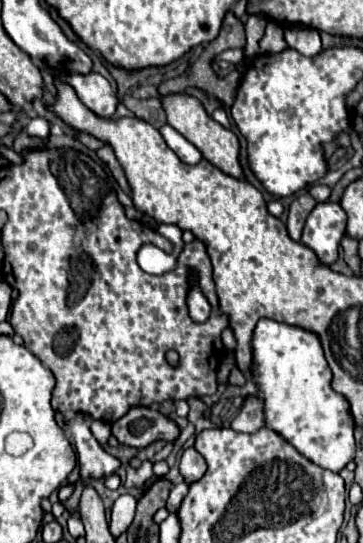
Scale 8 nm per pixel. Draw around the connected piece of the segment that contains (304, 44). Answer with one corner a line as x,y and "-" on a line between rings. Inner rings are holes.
286,25
284,27
284,39
292,49
298,49
300,53
314,57
322,51
320,35
316,29
302,27
302,25

